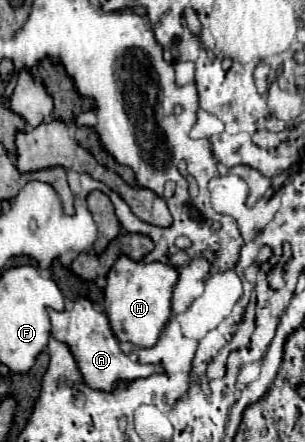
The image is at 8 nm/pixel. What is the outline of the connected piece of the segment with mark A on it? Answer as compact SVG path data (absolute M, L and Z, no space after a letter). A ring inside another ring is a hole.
M78 297L72 309L64 309L64 311L52 309L50 321L52 321L52 335L58 341L68 341L68 345L72 345L72 353L76 353L76 361L80 365L84 381L88 381L88 385L96 389L112 389L116 379L138 379L160 373L158 365L142 365L130 361L130 357L122 353L118 339L110 331L106 315L102 311L96 311L94 305L84 297Z

